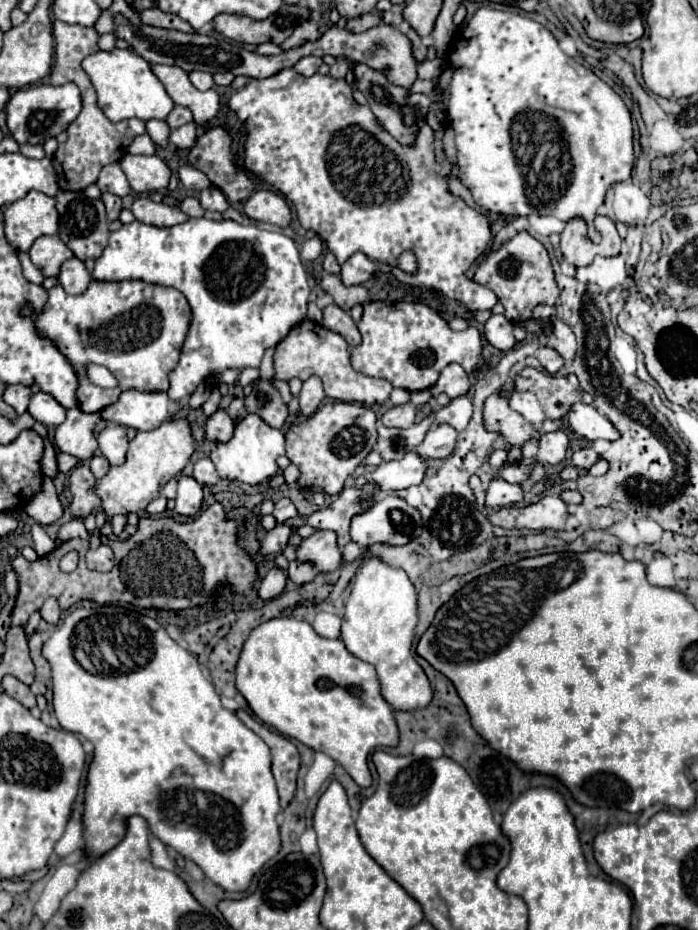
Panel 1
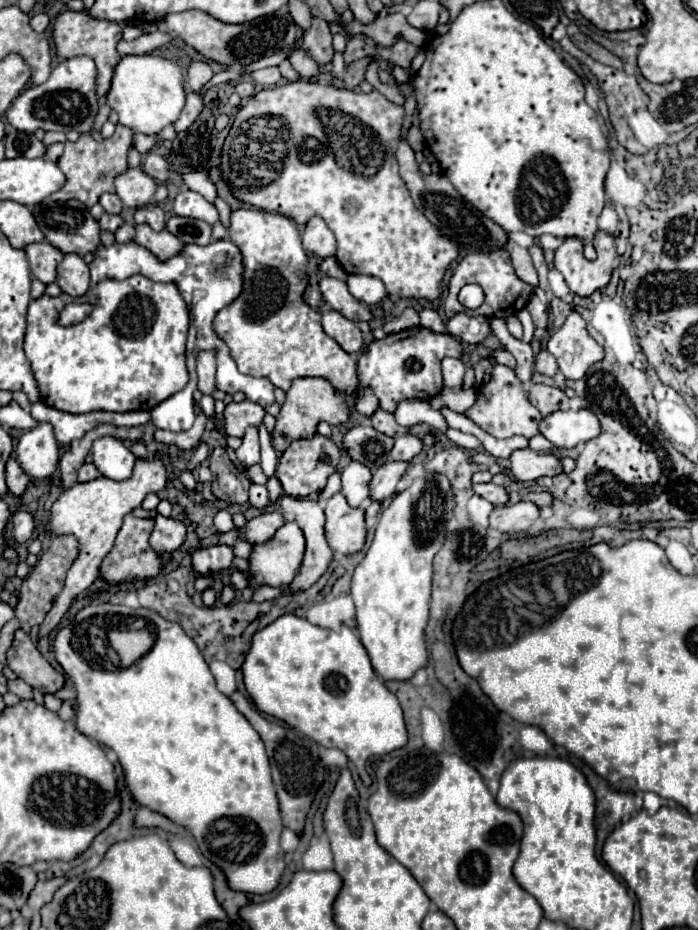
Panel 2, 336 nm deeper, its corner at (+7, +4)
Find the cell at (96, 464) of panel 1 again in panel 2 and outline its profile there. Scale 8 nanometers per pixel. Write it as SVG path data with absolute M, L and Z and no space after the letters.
M84 464L80 470L78 470L78 482L90 482L90 480L96 480L100 476L100 472L96 470L94 464Z

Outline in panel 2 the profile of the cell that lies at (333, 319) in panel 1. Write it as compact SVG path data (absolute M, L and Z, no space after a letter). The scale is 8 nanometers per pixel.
M326 310L322 314L322 328L348 354L354 354L354 352L362 350L362 346L364 346L362 332L360 332L358 324L348 320L348 318L344 318L336 310Z

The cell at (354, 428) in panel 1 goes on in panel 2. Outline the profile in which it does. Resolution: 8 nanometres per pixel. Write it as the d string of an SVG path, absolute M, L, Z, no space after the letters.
M314 436L310 440L296 440L280 456L280 464L276 468L276 478L282 482L282 488L288 496L306 498L306 496L318 494L326 486L328 476L338 466L338 460L340 460L340 448L330 438Z

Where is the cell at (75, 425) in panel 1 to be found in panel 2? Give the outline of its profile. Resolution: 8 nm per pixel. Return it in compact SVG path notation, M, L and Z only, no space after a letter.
M42 422L36 428L22 434L18 438L14 454L20 468L32 480L42 480L52 476L60 458L60 450L58 450L58 442L54 438L52 426Z

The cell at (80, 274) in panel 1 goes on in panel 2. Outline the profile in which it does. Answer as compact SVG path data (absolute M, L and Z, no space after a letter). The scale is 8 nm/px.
M66 254L58 266L58 286L70 296L84 296L90 284L88 264L78 254Z

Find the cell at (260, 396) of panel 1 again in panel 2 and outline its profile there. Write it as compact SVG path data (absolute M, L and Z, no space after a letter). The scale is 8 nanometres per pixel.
M250 400L244 402L230 402L224 410L224 418L226 418L226 426L224 432L226 436L238 436L242 438L248 426L260 426L262 418L264 418L264 408L260 404L254 404Z

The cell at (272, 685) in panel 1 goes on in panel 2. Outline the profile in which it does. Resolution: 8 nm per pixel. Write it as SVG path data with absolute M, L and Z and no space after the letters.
M284 614L276 622L268 624L266 628L254 634L252 648L244 660L242 672L246 690L262 712L272 714L288 726L302 730L306 736L310 736L314 742L326 748L342 750L356 766L366 786L372 784L372 780L368 780L366 774L366 760L370 756L382 756L392 750L398 750L408 740L398 698L386 688L384 680L374 672L366 648L362 646L358 634L348 626L328 630L310 624L306 618Z

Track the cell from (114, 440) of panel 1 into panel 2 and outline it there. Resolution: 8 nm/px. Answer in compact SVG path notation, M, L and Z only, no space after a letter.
M102 436L94 440L92 458L102 476L118 482L132 476L132 468L136 462L136 456L130 452L130 448L112 436Z

